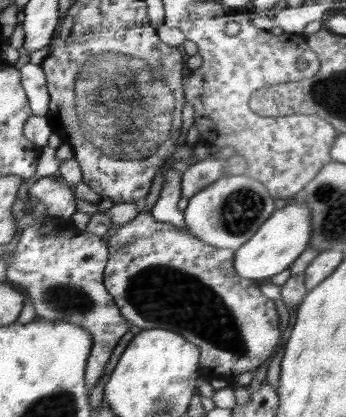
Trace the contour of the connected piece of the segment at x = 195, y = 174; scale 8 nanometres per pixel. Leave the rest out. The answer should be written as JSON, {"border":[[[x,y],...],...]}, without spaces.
{"border":[[[212,155],[194,162],[184,171],[181,181],[182,197],[190,199],[225,173],[226,159]]]}

